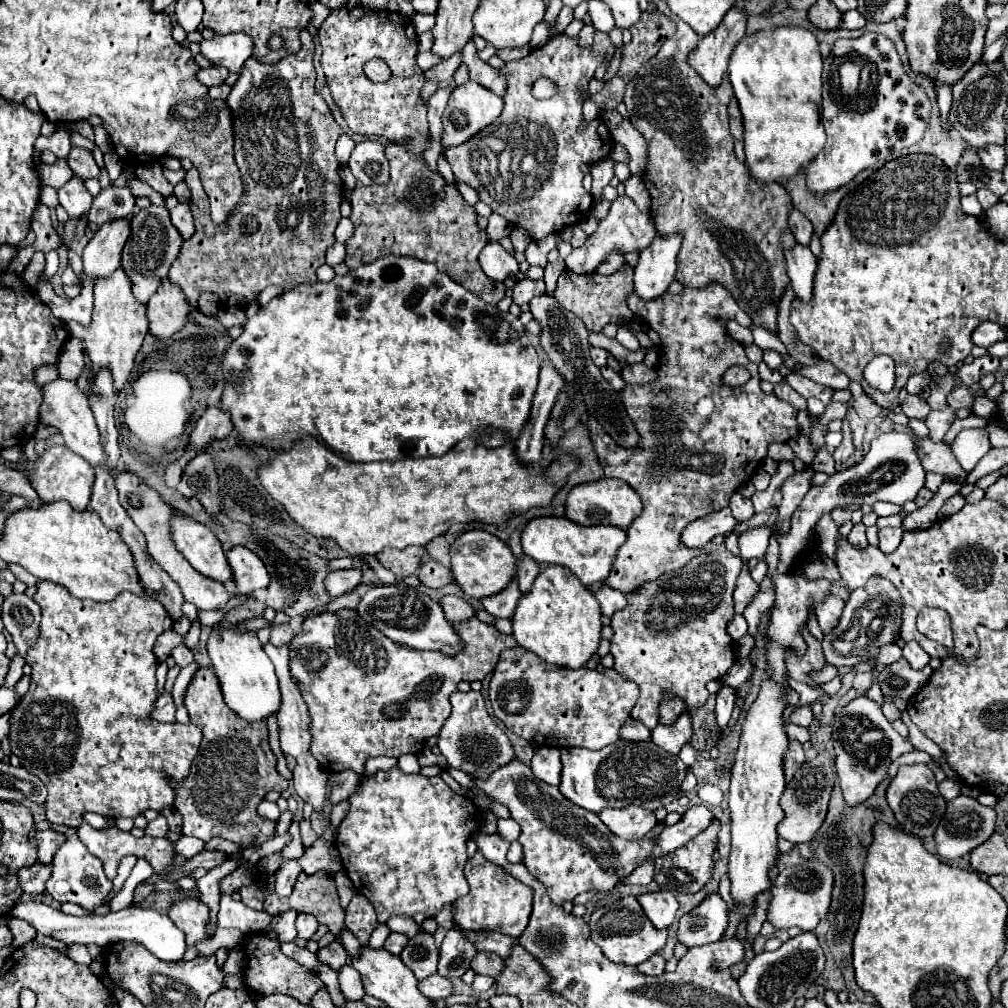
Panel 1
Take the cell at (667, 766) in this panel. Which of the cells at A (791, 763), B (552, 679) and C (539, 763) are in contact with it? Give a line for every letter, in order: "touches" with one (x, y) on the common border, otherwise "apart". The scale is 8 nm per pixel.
A: apart
B: touches (590, 749)
C: touches (561, 767)

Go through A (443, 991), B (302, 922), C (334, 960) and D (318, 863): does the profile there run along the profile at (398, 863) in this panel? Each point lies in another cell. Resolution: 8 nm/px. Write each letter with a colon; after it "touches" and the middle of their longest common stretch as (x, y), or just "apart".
A: apart
B: apart
C: apart
D: touches (339, 854)

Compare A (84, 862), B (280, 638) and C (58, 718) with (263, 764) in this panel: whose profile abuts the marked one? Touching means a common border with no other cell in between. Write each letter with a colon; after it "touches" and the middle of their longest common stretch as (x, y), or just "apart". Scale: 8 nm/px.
A: apart
B: apart
C: touches (195, 755)

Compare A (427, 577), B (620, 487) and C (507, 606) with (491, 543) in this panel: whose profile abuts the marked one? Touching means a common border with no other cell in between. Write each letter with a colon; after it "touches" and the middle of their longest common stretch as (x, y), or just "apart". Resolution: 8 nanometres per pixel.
A: touches (451, 574)
B: apart
C: touches (497, 591)

